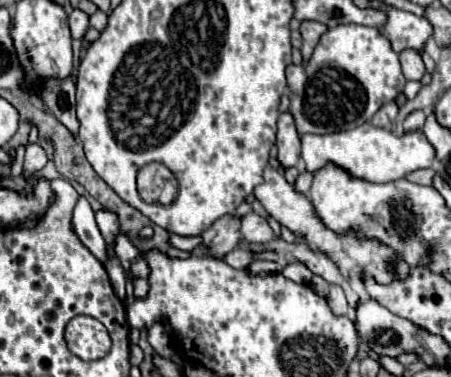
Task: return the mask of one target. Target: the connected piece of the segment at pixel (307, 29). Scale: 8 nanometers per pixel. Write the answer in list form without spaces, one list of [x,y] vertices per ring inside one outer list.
[[[304,20],[304,22],[300,24],[300,34],[302,34],[302,48],[300,48],[300,52],[302,52],[304,62],[310,58],[314,46],[316,46],[316,42],[318,42],[318,38],[320,38],[324,32],[326,32],[326,26],[320,24],[320,22]]]

